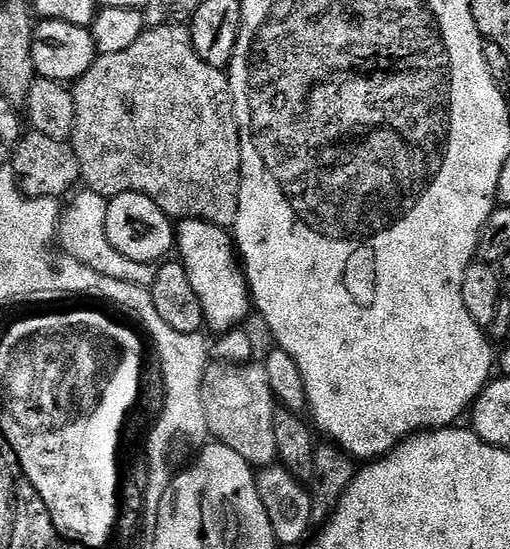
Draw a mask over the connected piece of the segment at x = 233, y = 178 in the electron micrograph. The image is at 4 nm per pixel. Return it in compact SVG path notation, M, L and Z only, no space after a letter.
M182 24L148 27L137 38L137 42L127 50L100 55L93 62L93 66L89 66L87 73L80 80L74 81L73 99L75 101L75 125L69 143L79 163L82 183L88 189L106 198L136 192L149 197L166 216L171 217L172 221L203 220L207 224L224 230L234 229L241 186L241 138L239 137L239 123L235 117L235 103L231 97L231 82L224 69L209 66L199 57L191 41L190 27Z

